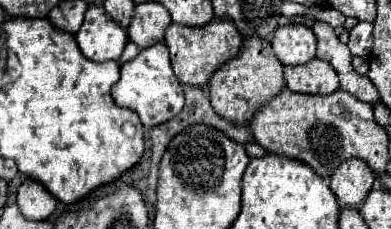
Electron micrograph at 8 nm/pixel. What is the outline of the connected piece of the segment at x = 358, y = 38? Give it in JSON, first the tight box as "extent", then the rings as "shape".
{"extent":[347,22,373,56],"shape":[[[359,22],[355,28],[351,28],[347,46],[353,56],[369,56],[373,46],[373,24]]]}

